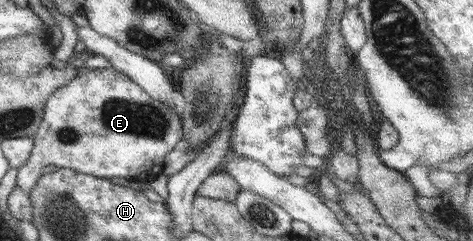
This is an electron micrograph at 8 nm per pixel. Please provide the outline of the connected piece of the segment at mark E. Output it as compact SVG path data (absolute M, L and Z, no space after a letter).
M83 66L78 68L77 76L71 82L55 90L47 99L41 124L32 138L33 150L27 162L18 168L16 186L30 194L32 186L35 186L49 164L97 178L139 178L151 181L163 172L166 154L183 140L183 135L182 117L173 106L151 98L126 74L113 67L91 69Z

